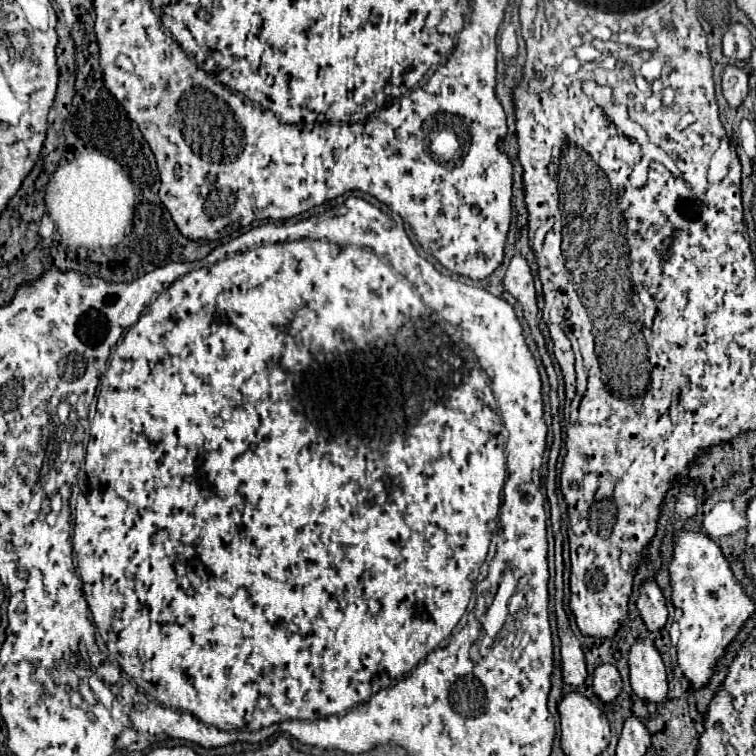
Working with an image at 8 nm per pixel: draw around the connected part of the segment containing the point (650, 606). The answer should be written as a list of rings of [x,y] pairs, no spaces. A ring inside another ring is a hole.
[[[647,578],[641,582],[637,608],[641,612],[641,618],[647,626],[647,630],[653,632],[653,630],[661,630],[665,626],[665,622],[667,622],[665,596],[653,578]]]

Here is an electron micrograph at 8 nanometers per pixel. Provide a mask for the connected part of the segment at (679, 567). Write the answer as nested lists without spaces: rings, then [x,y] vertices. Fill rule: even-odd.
[[[681,528],[673,542],[673,558],[669,564],[673,590],[671,602],[683,612],[679,620],[681,638],[677,644],[677,656],[685,678],[695,688],[701,688],[703,684],[707,684],[717,658],[723,656],[725,648],[741,630],[743,622],[753,616],[755,604],[741,590],[729,568],[729,562],[713,540],[709,540],[701,532]]]

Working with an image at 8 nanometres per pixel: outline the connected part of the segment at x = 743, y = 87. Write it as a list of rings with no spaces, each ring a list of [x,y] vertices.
[[[725,64],[723,68],[723,96],[725,100],[731,104],[731,106],[739,106],[747,92],[749,92],[749,86],[747,86],[747,74],[737,68],[735,64]]]

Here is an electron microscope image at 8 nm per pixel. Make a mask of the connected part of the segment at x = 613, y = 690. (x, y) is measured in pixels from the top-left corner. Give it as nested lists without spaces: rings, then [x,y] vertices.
[[[599,664],[593,672],[593,692],[603,702],[613,702],[621,692],[621,676],[613,664]]]

